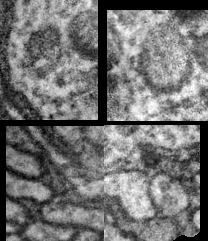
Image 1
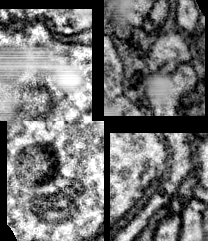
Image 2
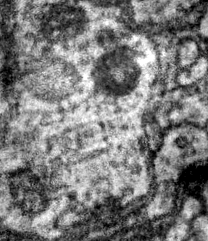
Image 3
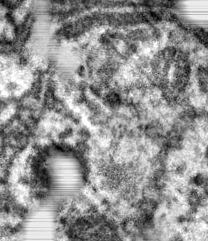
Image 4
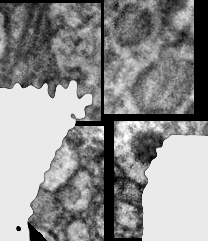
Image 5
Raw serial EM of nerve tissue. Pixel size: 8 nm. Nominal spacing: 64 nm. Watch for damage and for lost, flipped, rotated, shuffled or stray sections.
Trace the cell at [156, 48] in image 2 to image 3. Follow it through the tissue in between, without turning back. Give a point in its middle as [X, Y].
[190, 108]

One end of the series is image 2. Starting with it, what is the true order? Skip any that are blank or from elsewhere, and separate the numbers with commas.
2, 1, 5, 3, 4

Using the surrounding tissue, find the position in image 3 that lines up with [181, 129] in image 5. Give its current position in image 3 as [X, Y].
[84, 60]

